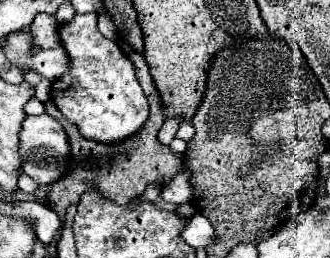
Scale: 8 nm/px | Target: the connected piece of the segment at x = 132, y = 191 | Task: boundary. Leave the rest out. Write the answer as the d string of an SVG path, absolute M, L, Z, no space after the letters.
M124 45L124 53L136 65L136 77L138 77L138 81L142 85L142 91L146 93L146 97L150 101L148 123L144 125L144 131L140 135L136 135L136 139L128 139L128 143L116 143L116 145L104 145L104 143L90 141L90 139L80 135L78 127L65 119L52 101L46 101L46 113L52 115L56 121L61 122L62 127L66 129L66 133L70 137L70 143L72 143L70 173L64 179L60 179L54 185L50 185L52 191L50 191L50 197L48 197L54 203L52 209L56 209L56 213L60 215L62 221L64 221L64 215L66 215L66 207L70 203L78 203L80 195L88 187L96 187L106 199L112 199L114 203L120 203L120 201L128 203L128 199L138 197L144 191L144 187L148 187L148 183L164 183L164 185L168 185L170 179L174 177L174 173L178 171L180 159L170 151L170 147L164 147L158 141L158 131L160 131L160 127L164 123L164 115L162 115L162 111L158 111L160 99L156 95L148 65L146 65L144 57L140 53L136 53L134 49L130 49L128 45Z

